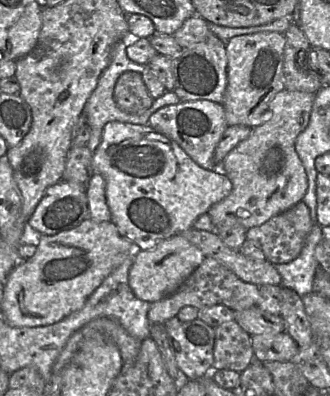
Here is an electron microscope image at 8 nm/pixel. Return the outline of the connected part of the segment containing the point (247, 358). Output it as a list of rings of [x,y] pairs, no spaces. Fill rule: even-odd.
[[[235,320],[214,328],[213,370],[233,370],[240,374],[255,360],[251,336]]]

